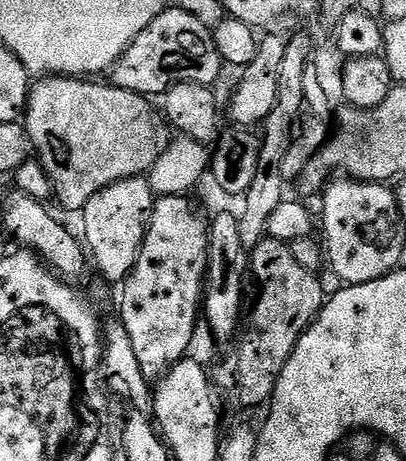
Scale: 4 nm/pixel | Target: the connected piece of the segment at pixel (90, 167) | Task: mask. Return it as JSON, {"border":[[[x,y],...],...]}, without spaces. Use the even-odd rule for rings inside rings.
{"border":[[[46,76],[41,80],[33,83],[30,91],[30,99],[26,101],[26,109],[24,111],[24,125],[27,132],[30,133],[30,145],[33,153],[39,162],[42,163],[44,172],[48,172],[51,182],[54,184],[54,193],[57,201],[62,201],[62,206],[66,210],[74,210],[80,212],[88,204],[88,200],[92,200],[92,196],[96,196],[96,192],[100,192],[104,188],[108,188],[108,184],[119,182],[125,178],[136,178],[145,175],[156,164],[156,160],[160,157],[164,147],[167,145],[166,130],[167,123],[164,121],[163,115],[159,113],[149,97],[137,94],[131,90],[125,90],[113,84],[101,86],[101,81],[87,80],[82,76]]]}

